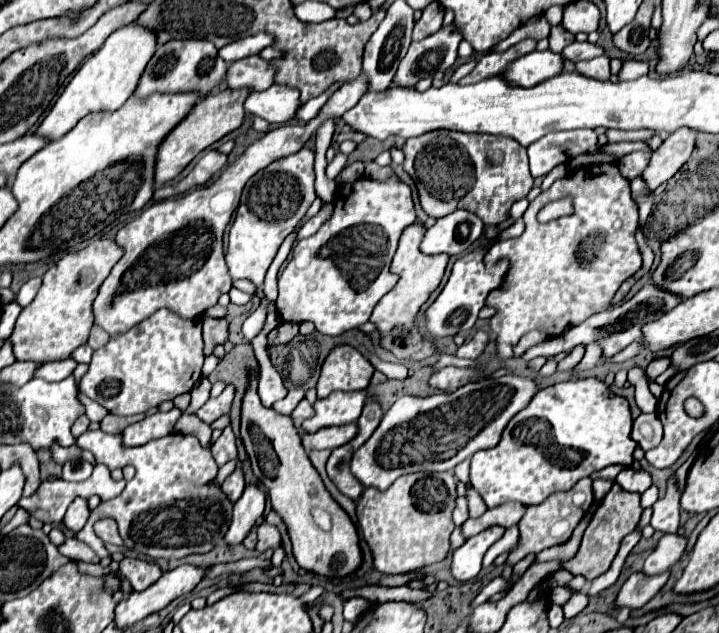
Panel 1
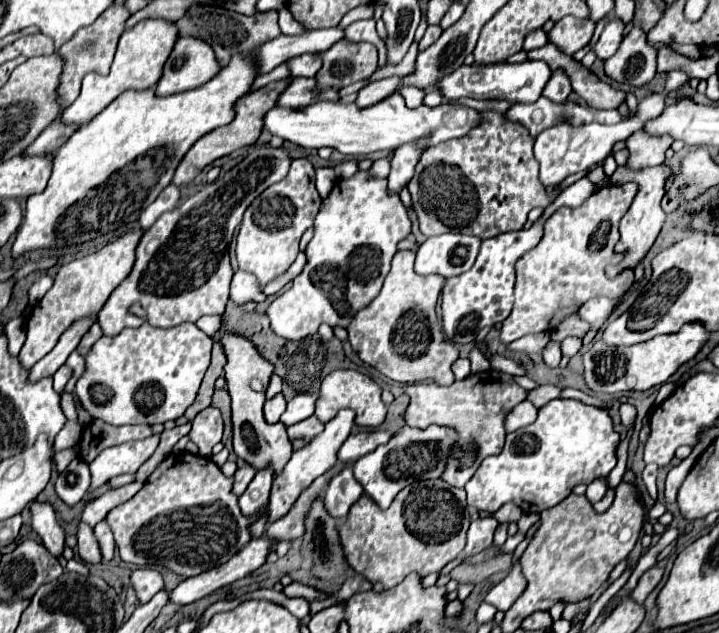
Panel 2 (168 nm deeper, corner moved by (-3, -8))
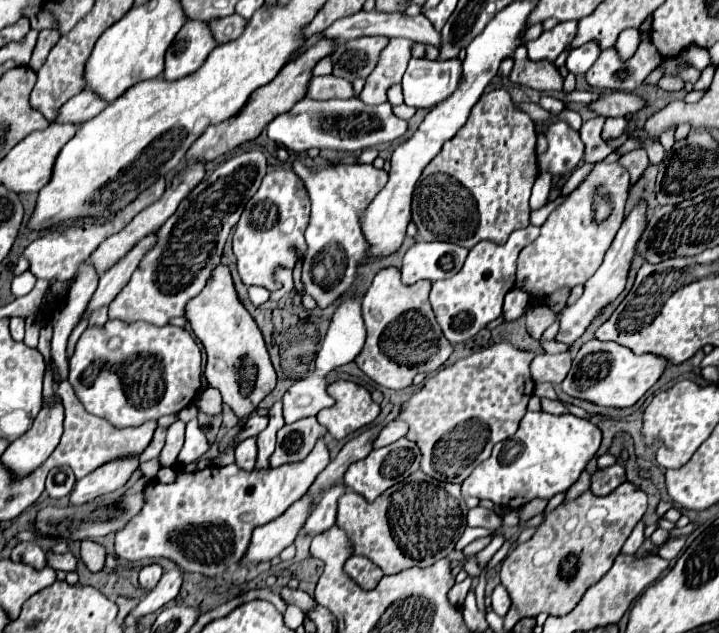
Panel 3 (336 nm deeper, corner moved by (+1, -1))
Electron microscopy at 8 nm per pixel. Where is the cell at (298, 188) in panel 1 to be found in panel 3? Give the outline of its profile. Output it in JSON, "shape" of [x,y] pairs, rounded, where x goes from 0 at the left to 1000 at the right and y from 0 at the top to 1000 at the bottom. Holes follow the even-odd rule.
{"shape":[[[380,261],[363,286],[360,302],[344,318],[341,333],[324,368],[324,400],[330,406],[332,438],[341,450],[360,450],[374,460],[385,457],[382,425],[408,425],[427,397],[421,365],[430,349],[430,311],[421,289],[402,261]]]}

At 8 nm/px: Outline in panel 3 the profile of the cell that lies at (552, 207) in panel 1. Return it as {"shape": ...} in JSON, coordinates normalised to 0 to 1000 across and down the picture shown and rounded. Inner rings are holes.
{"shape":[[[727,359],[705,378],[705,384],[694,387],[686,381],[666,381],[650,409],[644,425],[627,438],[627,444],[608,444],[602,447],[597,479],[602,485],[605,504],[613,513],[616,529],[627,545],[638,545],[655,532],[661,532],[669,520],[675,520],[686,504],[691,504],[700,491],[702,466],[716,453],[716,425],[719,425],[719,403],[730,387],[744,381],[750,371],[750,359]]]}

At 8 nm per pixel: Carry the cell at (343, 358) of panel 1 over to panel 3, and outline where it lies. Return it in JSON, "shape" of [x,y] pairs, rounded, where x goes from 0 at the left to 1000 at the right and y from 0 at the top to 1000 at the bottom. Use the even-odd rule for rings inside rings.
{"shape":[[[466,602],[455,618],[466,630],[466,640],[449,646],[441,665],[452,671],[469,697],[519,668],[530,649],[530,643],[519,637],[513,618],[491,602]]]}

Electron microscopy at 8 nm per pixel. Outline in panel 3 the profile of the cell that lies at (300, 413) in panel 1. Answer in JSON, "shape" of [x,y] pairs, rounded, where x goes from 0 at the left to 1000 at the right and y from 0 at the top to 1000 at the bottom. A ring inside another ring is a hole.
{"shape":[[[438,659],[413,665],[410,671],[394,671],[385,684],[385,706],[374,722],[374,738],[421,728],[444,694],[455,687],[455,678],[441,668]]]}

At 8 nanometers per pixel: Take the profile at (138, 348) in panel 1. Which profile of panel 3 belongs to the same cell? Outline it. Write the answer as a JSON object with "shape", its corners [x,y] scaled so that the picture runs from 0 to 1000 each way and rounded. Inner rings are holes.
{"shape":[[[152,504],[143,517],[121,517],[110,532],[104,558],[96,567],[96,605],[124,652],[146,659],[160,675],[199,671],[207,662],[249,652],[271,633],[280,611],[280,555],[271,536],[255,517],[216,517],[202,507],[174,510],[166,504]]]}

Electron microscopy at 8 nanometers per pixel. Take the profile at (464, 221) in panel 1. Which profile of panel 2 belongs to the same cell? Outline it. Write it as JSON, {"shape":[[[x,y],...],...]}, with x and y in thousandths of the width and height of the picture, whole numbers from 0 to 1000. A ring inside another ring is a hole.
{"shape":[[[622,367],[613,373],[594,376],[577,408],[577,430],[613,433],[619,439],[636,436],[652,427],[666,401],[669,379],[644,367]]]}

